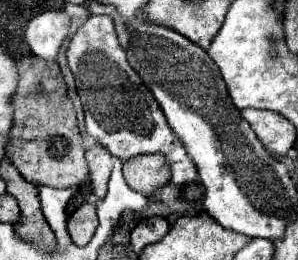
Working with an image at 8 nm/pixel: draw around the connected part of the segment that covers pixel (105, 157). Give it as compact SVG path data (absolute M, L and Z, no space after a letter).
M98 145L90 151L86 151L86 161L90 167L90 179L92 179L94 195L98 199L102 199L106 195L106 185L108 185L110 171L112 171L112 155L104 147Z

